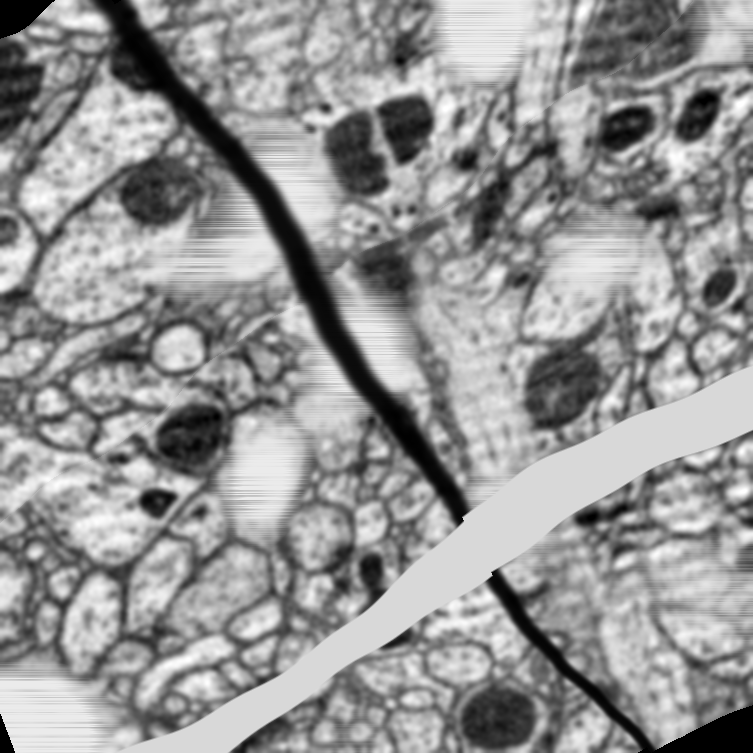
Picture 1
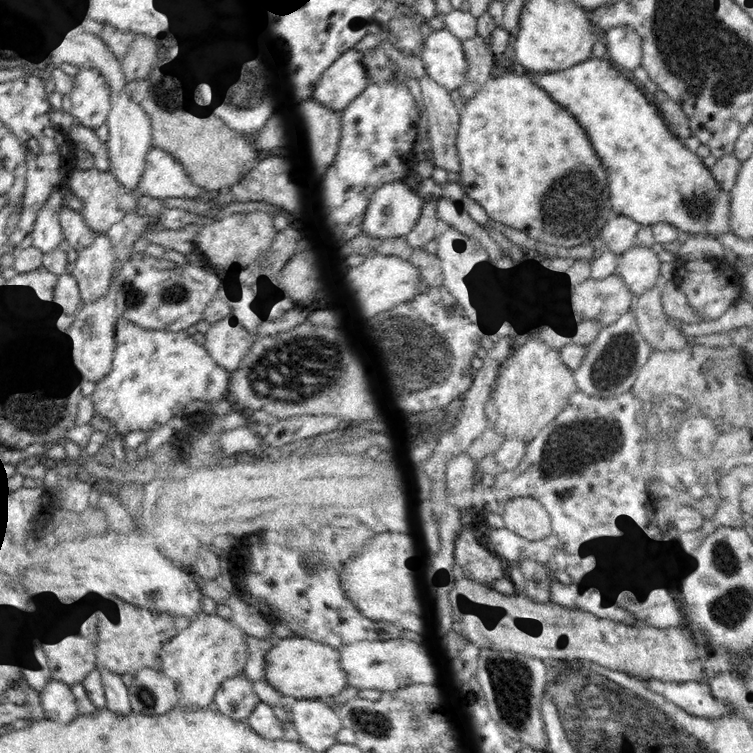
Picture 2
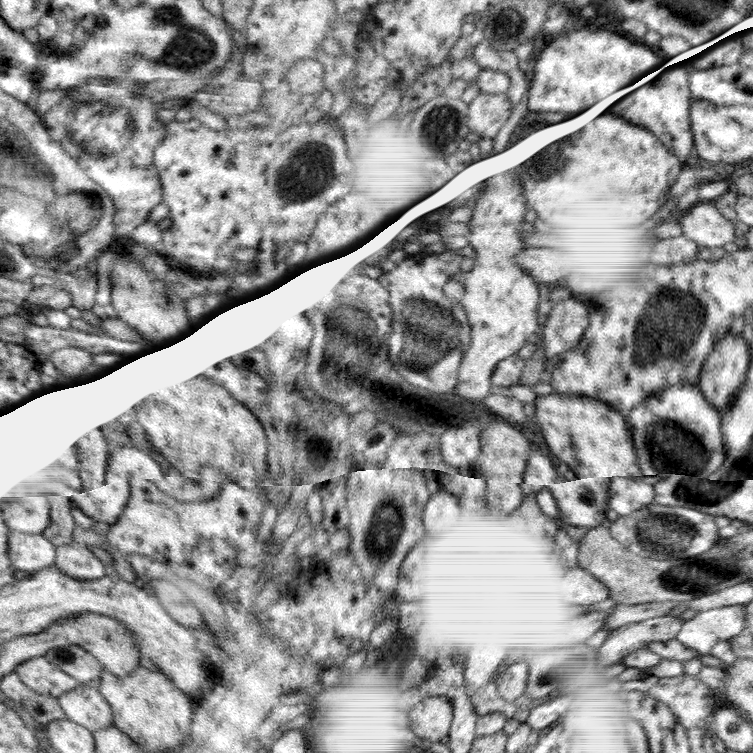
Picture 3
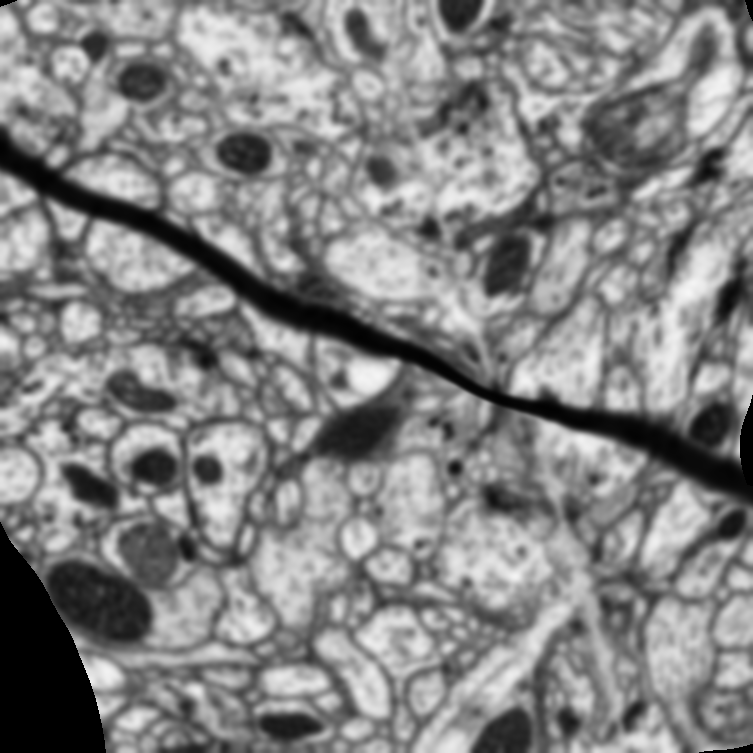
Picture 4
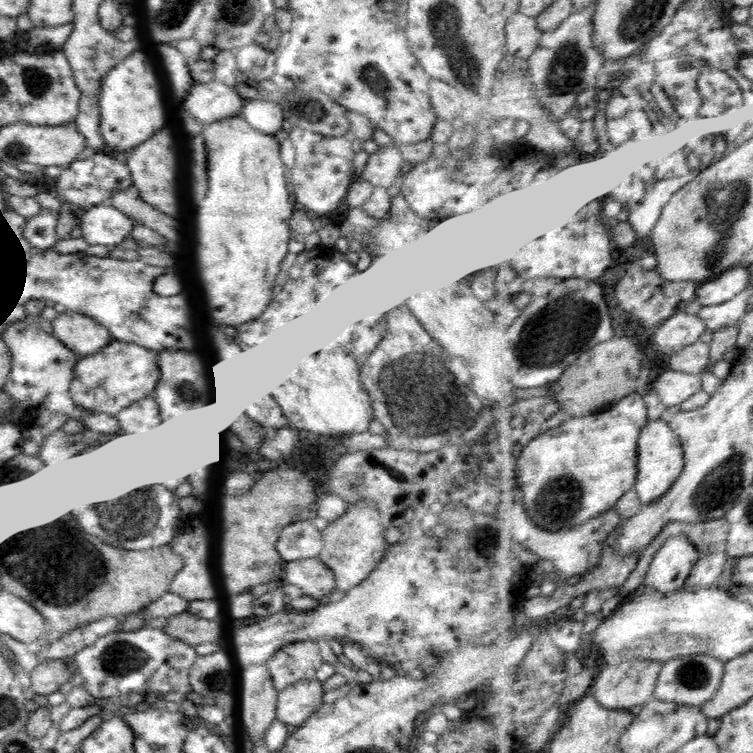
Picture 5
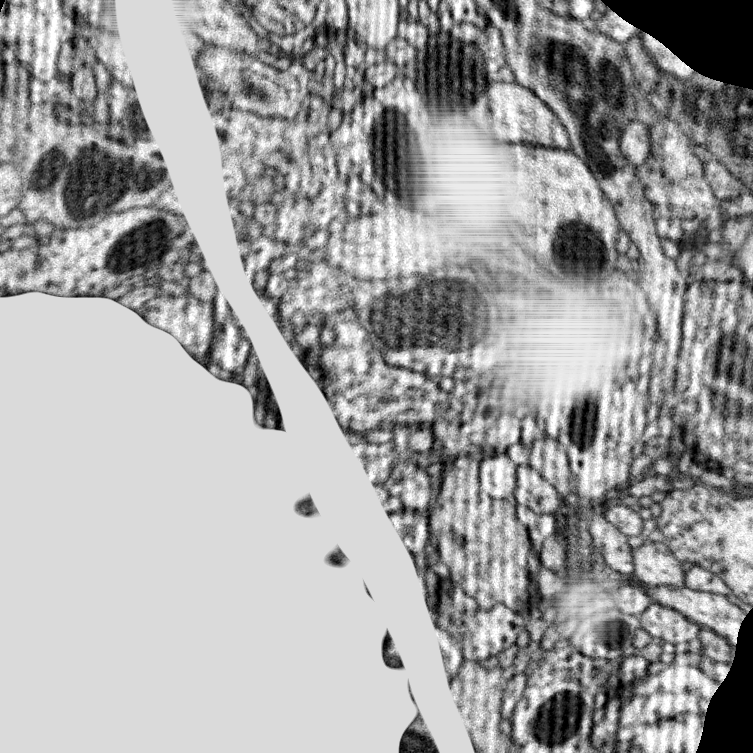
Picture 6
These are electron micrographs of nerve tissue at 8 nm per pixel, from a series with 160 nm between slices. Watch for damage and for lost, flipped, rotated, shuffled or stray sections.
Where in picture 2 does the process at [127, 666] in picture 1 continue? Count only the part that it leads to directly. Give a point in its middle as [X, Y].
[139, 59]

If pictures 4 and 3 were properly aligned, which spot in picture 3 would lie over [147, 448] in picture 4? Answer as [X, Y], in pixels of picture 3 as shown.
[686, 436]

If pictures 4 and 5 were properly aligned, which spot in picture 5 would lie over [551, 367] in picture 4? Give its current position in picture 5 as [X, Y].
[579, 442]

